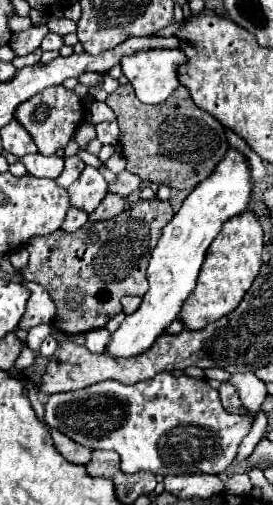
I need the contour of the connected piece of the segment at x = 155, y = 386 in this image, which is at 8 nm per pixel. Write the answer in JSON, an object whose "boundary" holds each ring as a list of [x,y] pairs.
{"boundary":[[[158,373],[152,379],[138,381],[134,385],[122,385],[108,379],[84,389],[54,393],[46,403],[46,423],[72,441],[88,449],[112,449],[122,459],[124,473],[150,471],[154,475],[184,475],[184,473],[210,473],[220,475],[236,459],[242,439],[250,433],[254,419],[250,415],[228,413],[216,389],[208,385],[204,377],[186,377],[172,373]]]}

